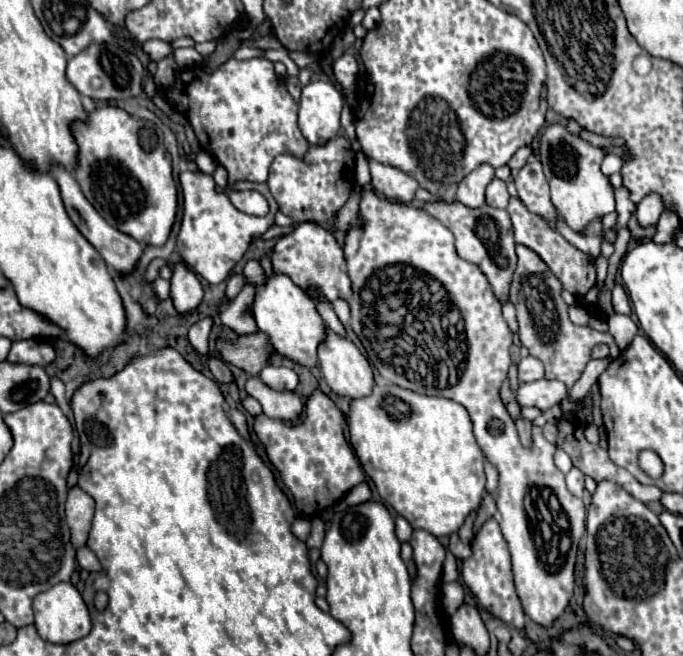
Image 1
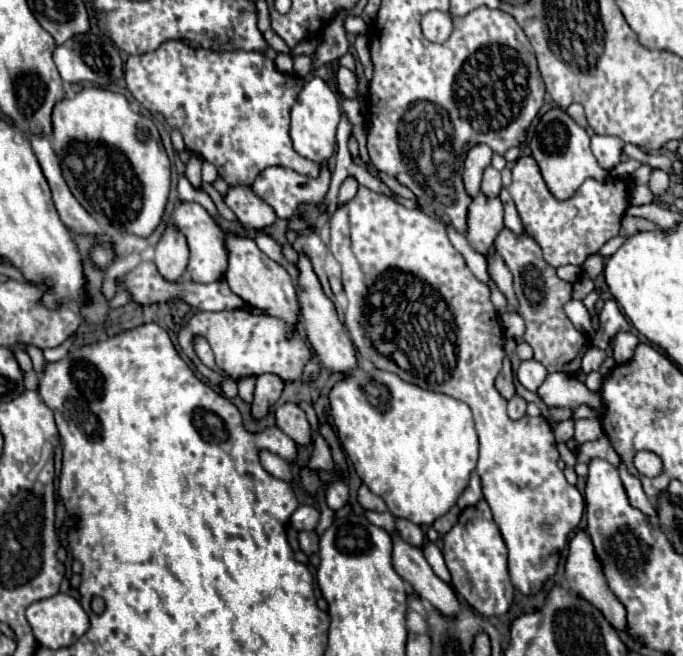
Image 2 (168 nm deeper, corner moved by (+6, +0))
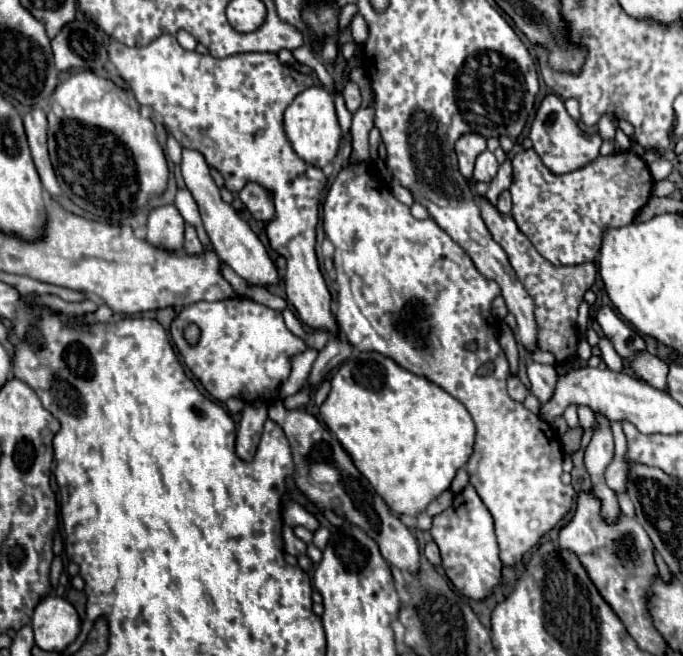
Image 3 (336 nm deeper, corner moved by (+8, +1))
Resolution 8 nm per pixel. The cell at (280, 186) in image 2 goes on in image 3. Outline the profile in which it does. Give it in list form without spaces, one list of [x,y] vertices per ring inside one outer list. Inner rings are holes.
[[[249,182],[237,196],[239,196],[243,208],[245,208],[255,220],[269,222],[269,220],[273,218],[275,210],[273,210],[273,206],[271,206],[271,198],[267,198],[267,192],[265,192],[259,184]]]

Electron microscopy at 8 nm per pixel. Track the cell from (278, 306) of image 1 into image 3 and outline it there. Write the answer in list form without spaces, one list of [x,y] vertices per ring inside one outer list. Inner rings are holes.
[[[183,148],[181,174],[183,174],[187,190],[193,194],[193,198],[199,206],[199,214],[201,214],[205,232],[207,232],[217,256],[225,264],[229,264],[241,278],[245,278],[249,284],[257,284],[257,286],[277,284],[279,274],[277,274],[277,268],[271,262],[265,246],[261,244],[257,234],[251,230],[251,226],[237,214],[237,210],[231,204],[221,200],[219,188],[217,188],[217,184],[213,182],[213,176],[211,176],[211,168],[209,168],[209,164],[205,162],[205,156],[199,150]]]

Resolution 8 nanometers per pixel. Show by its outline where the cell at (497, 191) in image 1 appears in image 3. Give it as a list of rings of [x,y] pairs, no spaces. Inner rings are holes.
[[[485,150],[477,156],[477,162],[475,162],[475,170],[473,170],[473,178],[477,182],[491,182],[491,178],[497,174],[497,168],[499,168],[499,162],[497,158],[493,156],[493,152]]]

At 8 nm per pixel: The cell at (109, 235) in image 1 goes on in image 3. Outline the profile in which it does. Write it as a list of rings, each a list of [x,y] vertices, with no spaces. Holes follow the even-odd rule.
[[[37,106],[31,108],[23,116],[23,122],[25,122],[25,132],[27,132],[27,138],[29,138],[29,146],[31,146],[31,156],[33,156],[33,162],[37,166],[37,172],[41,176],[41,182],[43,182],[45,190],[51,196],[57,196],[57,194],[61,194],[61,190],[59,190],[53,166],[51,166],[49,156],[47,156],[47,118],[45,118],[45,110],[37,108]]]

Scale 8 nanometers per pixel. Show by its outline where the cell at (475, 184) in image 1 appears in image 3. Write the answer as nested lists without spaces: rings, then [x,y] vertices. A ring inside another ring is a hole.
[[[463,134],[457,142],[455,142],[455,154],[459,160],[459,172],[465,178],[471,178],[473,174],[473,166],[475,166],[475,158],[487,148],[487,142],[481,134]]]

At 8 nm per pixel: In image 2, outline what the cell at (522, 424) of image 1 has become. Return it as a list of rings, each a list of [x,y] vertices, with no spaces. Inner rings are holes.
[[[513,397],[511,401],[509,401],[509,409],[507,409],[507,415],[513,419],[513,421],[517,421],[517,419],[521,419],[523,415],[525,415],[525,407],[527,407],[527,403],[521,399],[521,397]]]

